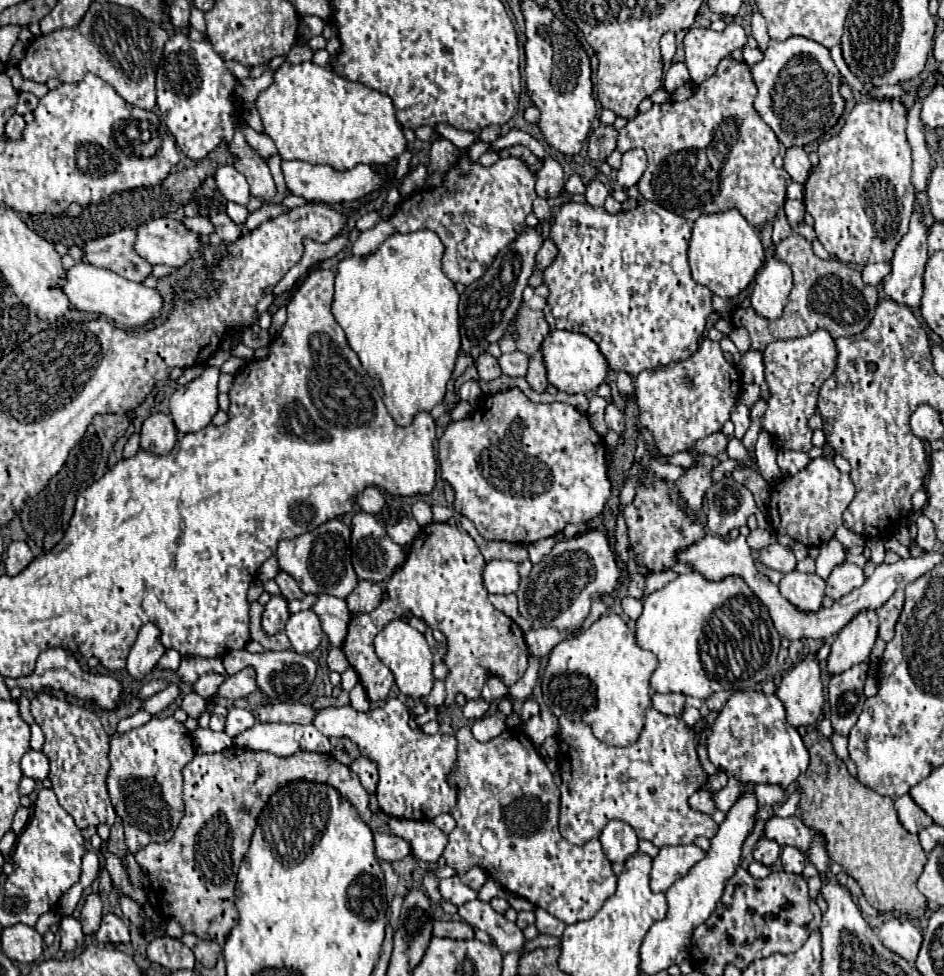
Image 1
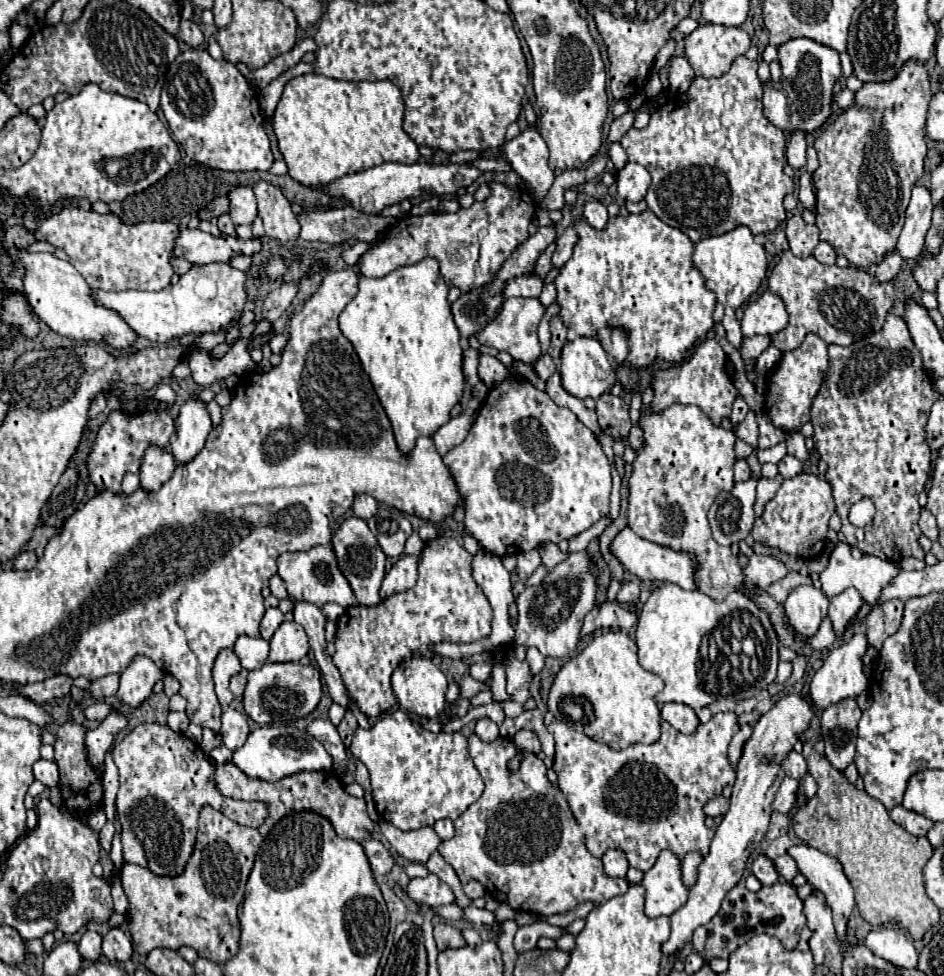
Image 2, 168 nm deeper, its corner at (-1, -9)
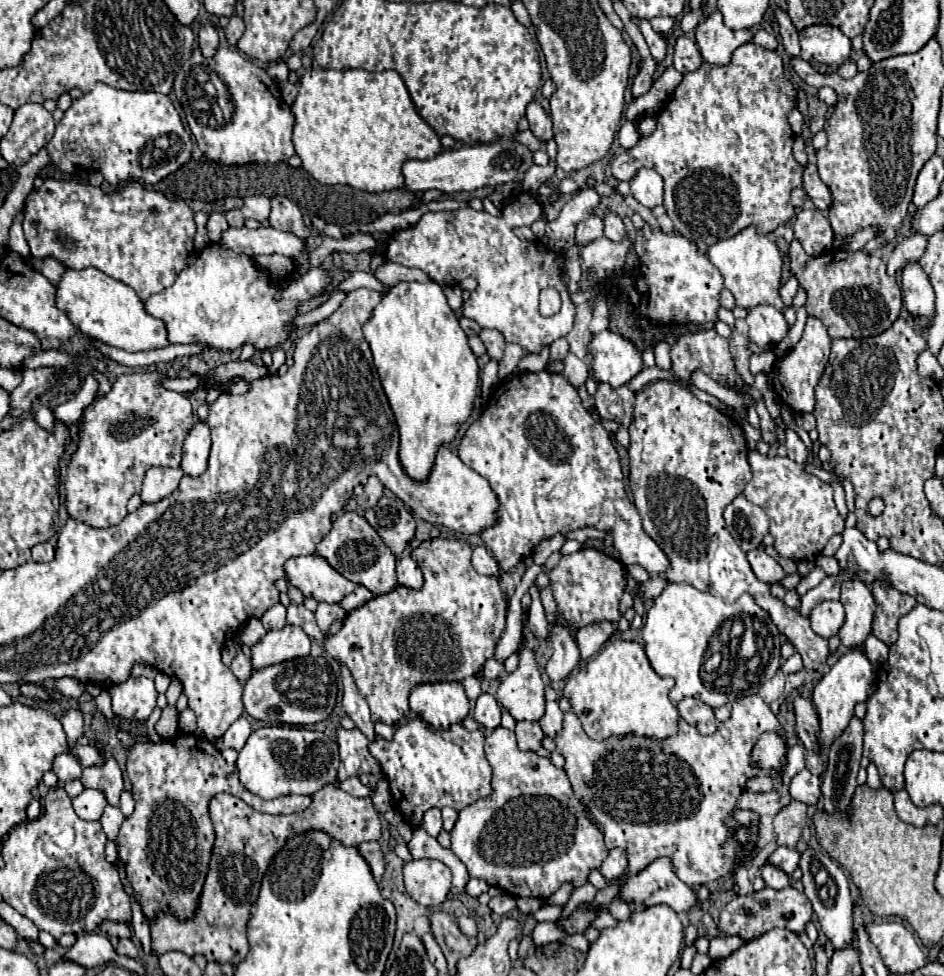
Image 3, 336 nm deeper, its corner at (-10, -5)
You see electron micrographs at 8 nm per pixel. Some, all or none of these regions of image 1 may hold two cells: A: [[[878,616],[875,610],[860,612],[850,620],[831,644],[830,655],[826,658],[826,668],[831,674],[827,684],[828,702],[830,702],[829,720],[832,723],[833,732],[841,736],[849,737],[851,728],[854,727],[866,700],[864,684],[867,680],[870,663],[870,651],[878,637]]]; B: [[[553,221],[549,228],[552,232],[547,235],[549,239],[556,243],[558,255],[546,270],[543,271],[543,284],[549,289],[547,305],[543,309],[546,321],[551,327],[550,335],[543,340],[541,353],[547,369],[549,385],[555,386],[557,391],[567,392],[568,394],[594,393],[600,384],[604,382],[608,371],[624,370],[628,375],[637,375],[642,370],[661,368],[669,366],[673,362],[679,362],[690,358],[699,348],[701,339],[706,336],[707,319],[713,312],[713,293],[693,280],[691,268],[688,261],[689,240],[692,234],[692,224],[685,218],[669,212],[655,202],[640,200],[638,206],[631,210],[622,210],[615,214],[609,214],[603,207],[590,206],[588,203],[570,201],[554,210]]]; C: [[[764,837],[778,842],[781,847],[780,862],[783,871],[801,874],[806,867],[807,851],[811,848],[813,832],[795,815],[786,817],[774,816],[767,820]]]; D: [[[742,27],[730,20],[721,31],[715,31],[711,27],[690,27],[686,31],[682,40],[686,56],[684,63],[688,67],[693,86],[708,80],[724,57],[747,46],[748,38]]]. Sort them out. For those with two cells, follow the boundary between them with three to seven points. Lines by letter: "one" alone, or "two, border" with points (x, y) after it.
A: two, border (867, 662), (865, 660), (861, 661), (842, 673), (831, 676)
B: two, border (551, 329), (568, 329), (585, 333), (597, 345), (599, 351), (605, 357), (609, 369)
C: two, border (781, 847), (783, 845), (793, 845), (805, 855)
D: one

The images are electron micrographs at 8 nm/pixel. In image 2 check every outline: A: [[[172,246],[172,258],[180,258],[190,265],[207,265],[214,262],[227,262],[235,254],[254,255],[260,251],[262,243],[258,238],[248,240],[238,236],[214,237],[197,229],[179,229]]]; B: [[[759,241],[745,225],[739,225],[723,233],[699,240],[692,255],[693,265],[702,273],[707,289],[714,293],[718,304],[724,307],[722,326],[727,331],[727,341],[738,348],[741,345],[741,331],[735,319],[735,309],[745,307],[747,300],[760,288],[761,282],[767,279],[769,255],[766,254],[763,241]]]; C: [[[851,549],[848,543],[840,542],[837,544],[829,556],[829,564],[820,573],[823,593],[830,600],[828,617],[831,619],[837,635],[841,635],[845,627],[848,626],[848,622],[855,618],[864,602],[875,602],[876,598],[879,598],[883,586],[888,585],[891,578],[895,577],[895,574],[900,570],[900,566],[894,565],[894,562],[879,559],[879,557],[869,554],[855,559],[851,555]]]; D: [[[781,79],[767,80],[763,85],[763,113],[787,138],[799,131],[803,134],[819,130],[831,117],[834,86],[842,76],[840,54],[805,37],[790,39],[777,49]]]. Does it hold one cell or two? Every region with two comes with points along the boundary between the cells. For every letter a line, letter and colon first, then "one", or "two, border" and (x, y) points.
A: one
B: one
C: two, border (829, 599), (851, 585), (864, 601)
D: one

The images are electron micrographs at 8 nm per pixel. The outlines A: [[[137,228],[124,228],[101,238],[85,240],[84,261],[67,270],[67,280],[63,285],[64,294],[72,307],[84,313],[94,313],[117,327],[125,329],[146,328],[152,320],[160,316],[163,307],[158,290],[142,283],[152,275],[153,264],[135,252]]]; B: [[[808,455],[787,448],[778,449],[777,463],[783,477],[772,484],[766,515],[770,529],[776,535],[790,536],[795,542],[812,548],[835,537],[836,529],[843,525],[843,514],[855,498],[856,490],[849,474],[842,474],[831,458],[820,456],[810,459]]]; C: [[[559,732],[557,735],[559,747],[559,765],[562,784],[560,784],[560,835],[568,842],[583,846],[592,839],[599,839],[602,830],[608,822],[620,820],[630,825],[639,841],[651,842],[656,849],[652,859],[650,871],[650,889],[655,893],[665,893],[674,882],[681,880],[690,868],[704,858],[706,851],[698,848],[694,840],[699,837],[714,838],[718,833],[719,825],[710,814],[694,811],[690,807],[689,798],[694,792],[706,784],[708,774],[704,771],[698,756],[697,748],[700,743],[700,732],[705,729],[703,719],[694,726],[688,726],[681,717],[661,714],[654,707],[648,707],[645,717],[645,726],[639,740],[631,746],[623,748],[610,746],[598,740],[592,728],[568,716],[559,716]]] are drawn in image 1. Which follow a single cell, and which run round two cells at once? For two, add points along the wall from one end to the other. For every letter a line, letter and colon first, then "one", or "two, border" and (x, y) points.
A: two, border (87, 263), (109, 269), (127, 279), (141, 283)
B: two, border (811, 459), (796, 473), (783, 477)
C: two, border (693, 843), (664, 844), (656, 850)

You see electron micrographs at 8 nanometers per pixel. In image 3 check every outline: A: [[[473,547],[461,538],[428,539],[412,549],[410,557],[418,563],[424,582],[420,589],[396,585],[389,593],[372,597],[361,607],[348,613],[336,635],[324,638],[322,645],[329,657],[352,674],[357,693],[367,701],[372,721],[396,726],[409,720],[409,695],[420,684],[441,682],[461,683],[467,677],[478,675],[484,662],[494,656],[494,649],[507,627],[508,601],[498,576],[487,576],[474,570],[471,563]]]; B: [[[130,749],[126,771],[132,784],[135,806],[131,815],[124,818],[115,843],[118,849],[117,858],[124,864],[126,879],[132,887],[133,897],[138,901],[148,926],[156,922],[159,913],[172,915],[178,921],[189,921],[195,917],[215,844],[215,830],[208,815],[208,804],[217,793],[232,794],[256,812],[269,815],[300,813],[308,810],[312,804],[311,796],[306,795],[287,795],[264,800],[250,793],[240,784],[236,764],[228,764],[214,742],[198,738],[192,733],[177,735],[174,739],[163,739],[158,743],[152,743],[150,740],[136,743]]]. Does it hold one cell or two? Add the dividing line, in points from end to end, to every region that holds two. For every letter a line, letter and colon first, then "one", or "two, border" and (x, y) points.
A: one
B: one

